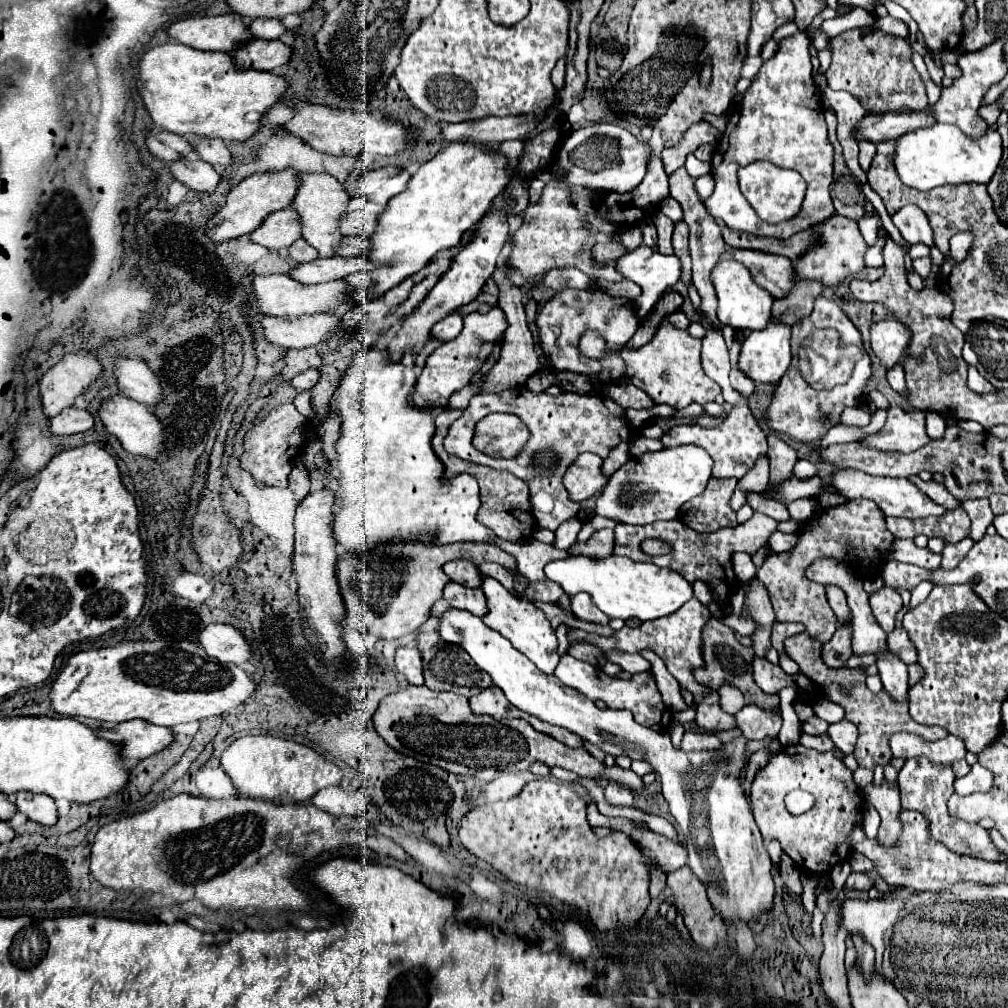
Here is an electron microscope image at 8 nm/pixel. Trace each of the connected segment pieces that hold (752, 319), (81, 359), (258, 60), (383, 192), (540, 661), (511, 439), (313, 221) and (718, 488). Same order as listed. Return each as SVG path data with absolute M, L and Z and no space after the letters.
M723 259L721 265L717 265L717 269L713 269L713 285L717 287L717 297L719 297L719 309L717 309L717 317L721 321L721 325L729 325L733 329L753 329L753 331L761 331L767 327L767 321L771 317L771 305L773 305L773 297L767 289L763 289L761 285L757 285L749 273L749 269L735 261L735 259Z
M89 351L67 353L53 369L49 369L41 379L41 401L43 411L55 417L63 409L71 407L85 389L103 375L103 365Z
M253 39L249 45L243 45L239 51L231 51L235 57L235 63L241 69L259 69L259 71L271 71L275 67L281 67L289 63L293 49L281 41L263 41Z
M379 167L359 179L359 191L377 205L387 205L391 197L407 189L411 173L399 167Z
M485 577L481 589L483 589L483 593L487 597L487 605L489 605L489 613L483 617L483 623L487 627L499 631L503 637L507 637L515 649L519 649L523 655L527 655L543 673L551 675L557 667L559 653L557 653L555 629L551 627L545 613L535 603L521 601L519 597L515 597L499 581L495 581L491 577Z
M495 413L475 425L473 443L489 457L515 457L529 431L513 415Z
M303 173L301 175L301 189L297 191L297 197L291 207L301 215L303 239L309 241L309 245L313 245L319 251L319 257L331 257L335 247L341 243L343 235L339 231L339 221L347 213L349 201L351 201L351 195L333 175L329 173Z
M711 477L705 493L681 507L679 519L697 533L713 533L723 527L737 527L735 513L729 507L731 495L733 479Z

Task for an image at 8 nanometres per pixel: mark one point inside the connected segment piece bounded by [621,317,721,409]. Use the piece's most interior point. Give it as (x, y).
(668, 368)

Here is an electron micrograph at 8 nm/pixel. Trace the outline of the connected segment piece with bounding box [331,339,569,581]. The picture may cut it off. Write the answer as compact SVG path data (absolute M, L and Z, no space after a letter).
M383 339L367 353L357 353L351 361L351 367L343 373L343 379L339 383L339 389L333 395L333 405L337 405L337 411L341 411L341 439L337 441L337 467L339 467L339 479L341 479L341 491L335 493L337 509L335 509L335 539L337 539L337 551L339 555L345 551L363 551L365 547L383 545L389 537L409 537L415 535L421 541L431 541L431 535L435 537L435 543L457 543L457 541L495 541L511 553L517 559L517 569L523 573L529 581L539 581L545 577L543 567L553 559L565 559L569 553L555 549L553 545L529 541L529 543L509 543L509 541L497 541L485 525L477 523L475 513L479 509L479 485L475 477L461 475L453 481L443 481L443 469L441 461L437 461L437 455L433 453L429 441L435 433L433 417L429 411L419 411L409 405L409 393L413 393L413 385L417 381L413 373L413 355L407 353L401 363L393 365L385 357Z

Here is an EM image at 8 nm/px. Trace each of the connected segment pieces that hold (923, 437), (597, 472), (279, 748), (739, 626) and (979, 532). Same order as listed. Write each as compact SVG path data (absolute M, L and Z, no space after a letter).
M891 407L887 411L885 427L861 443L873 445L877 449L913 453L931 443L931 437L925 433L925 411L905 411L901 407Z
M583 453L565 473L565 487L573 501L585 501L601 493L607 485L607 477L601 471L603 459L595 453Z
M273 735L239 737L225 749L221 767L231 777L241 795L265 801L279 801L279 797L287 797L291 803L303 803L317 791L339 785L343 777L341 769L319 755L315 749Z
M725 615L720 619L722 623L725 623L727 627L731 627L733 631L737 631L737 633L741 633L741 635L751 635L753 631L755 631L755 621L753 619L741 619L741 617L737 617L737 615Z
M981 499L981 501L965 501L965 503L963 503L963 509L965 509L967 515L971 517L969 537L977 543L977 541L985 535L985 529L993 523L993 517L995 517L995 515L993 515L987 499Z

